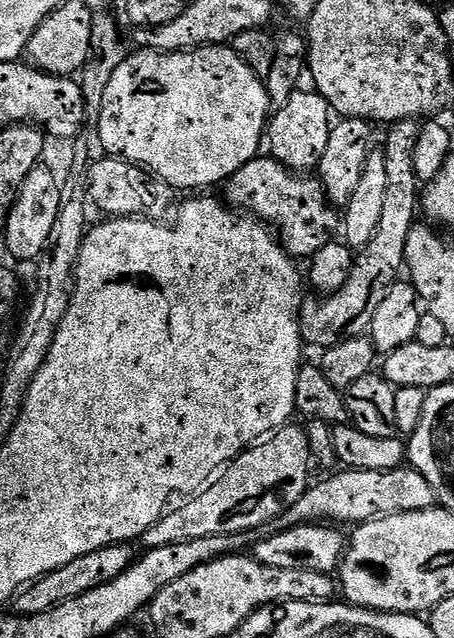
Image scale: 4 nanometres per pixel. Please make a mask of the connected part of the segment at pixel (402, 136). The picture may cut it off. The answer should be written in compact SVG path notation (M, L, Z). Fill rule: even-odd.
M419 119L414 120L397 120L395 124L391 125L387 129L388 137L384 140L382 145L382 151L386 158L386 199L385 204L382 205L382 219L378 222L378 234L374 234L374 238L362 249L359 249L358 255L352 261L352 269L350 270L350 278L346 282L346 286L342 290L325 295L321 298L319 295L312 294L305 299L304 303L300 305L300 335L303 343L308 344L320 344L319 346L331 346L338 343L340 340L344 340L348 336L363 336L371 329L374 322L374 314L378 310L378 305L381 304L382 298L386 298L386 294L390 294L390 290L396 283L398 283L399 274L402 272L402 265L404 263L404 255L406 254L406 238L410 234L410 230L416 223L418 223L418 209L422 204L422 182L416 177L416 171L414 170L414 146L418 146L418 134L420 133L422 124Z

